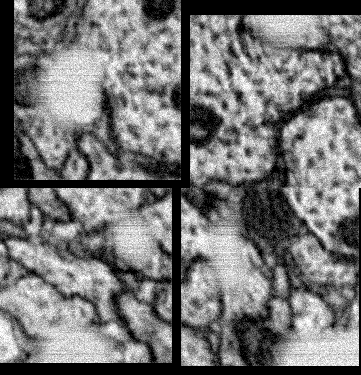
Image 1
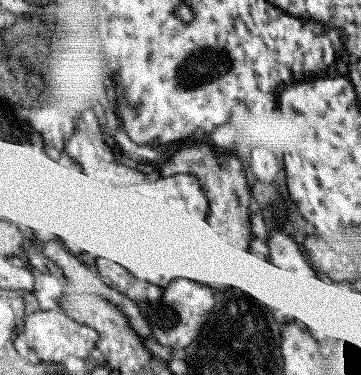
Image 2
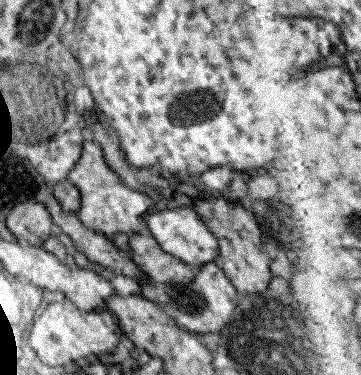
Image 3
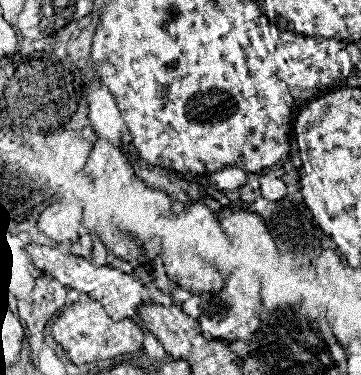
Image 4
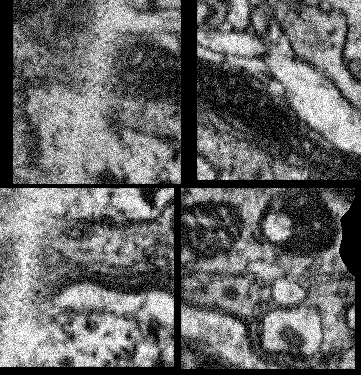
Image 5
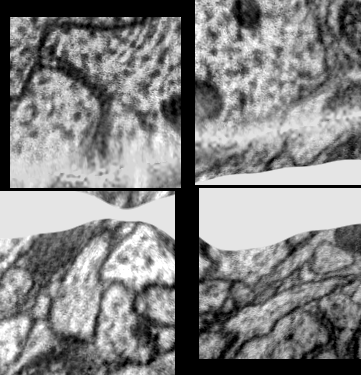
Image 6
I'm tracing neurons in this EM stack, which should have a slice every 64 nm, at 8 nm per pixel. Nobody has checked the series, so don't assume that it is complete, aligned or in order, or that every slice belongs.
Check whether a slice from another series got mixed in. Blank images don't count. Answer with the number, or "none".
5

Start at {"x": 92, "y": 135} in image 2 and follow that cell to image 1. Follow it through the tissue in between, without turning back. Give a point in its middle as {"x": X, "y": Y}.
{"x": 99, "y": 195}

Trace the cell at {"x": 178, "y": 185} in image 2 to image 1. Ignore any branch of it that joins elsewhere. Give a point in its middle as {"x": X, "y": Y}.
{"x": 188, "y": 236}

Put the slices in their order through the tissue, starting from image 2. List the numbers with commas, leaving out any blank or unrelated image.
2, 3, 4, 6, 1

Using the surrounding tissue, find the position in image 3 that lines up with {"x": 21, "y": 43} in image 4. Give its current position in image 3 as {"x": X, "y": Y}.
{"x": 2, "y": 52}

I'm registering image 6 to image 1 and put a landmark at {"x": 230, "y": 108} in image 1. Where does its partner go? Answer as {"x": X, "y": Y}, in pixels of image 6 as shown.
{"x": 155, "y": 94}

